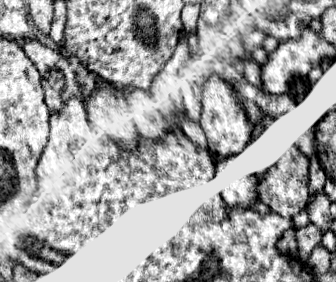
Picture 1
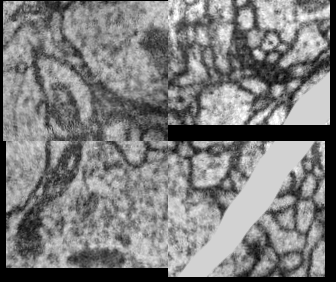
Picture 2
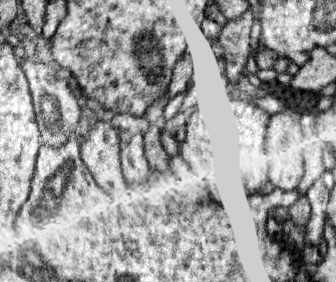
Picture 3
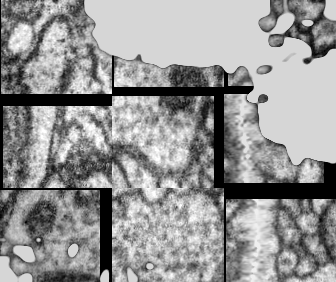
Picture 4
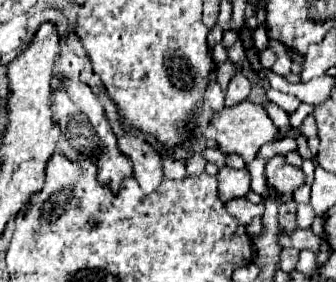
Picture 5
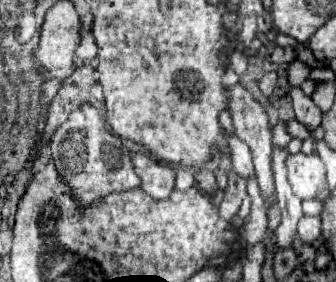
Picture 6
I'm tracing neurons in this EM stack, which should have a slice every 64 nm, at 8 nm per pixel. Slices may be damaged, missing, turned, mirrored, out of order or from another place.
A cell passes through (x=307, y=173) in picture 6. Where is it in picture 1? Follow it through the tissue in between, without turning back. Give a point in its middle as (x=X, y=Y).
(x=285, y=190)

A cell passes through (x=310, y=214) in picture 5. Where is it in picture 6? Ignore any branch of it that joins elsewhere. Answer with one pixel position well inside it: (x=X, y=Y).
(x=309, y=227)

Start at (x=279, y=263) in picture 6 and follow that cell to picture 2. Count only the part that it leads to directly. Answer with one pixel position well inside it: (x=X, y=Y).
(x=290, y=262)

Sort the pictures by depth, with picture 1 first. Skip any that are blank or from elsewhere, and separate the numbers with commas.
1, 3, 2, 5, 4, 6

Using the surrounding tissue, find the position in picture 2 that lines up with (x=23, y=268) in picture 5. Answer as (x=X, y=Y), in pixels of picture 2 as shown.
(x=17, y=246)

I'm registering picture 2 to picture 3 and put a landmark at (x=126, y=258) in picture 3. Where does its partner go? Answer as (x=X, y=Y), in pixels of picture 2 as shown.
(x=124, y=235)

